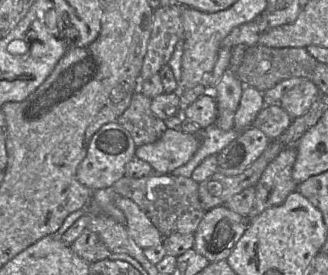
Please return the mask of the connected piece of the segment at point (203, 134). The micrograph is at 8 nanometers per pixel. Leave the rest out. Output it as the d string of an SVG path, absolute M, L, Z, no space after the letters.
M216 125L202 129L198 134L200 146L193 157L184 165L176 168L171 173L175 176L190 177L194 169L203 160L212 154L220 153L227 145L235 140L242 131L233 128L231 130L221 130Z

